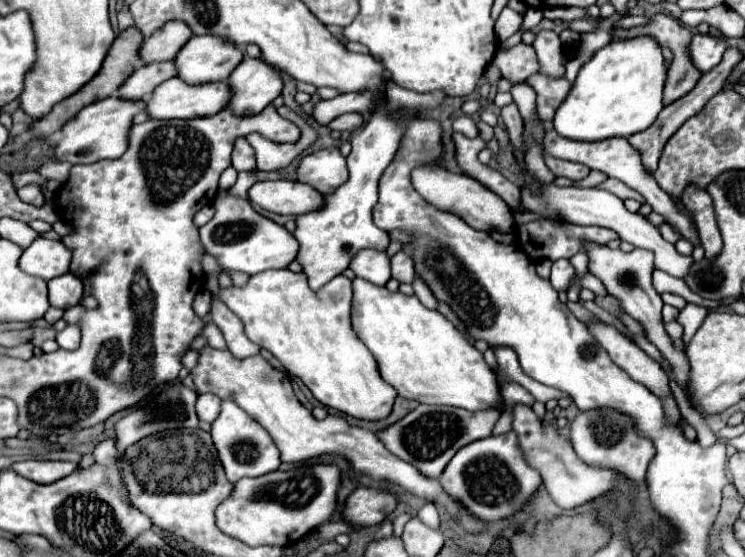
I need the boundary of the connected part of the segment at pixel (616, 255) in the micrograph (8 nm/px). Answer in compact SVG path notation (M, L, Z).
M587 242L585 246L585 254L589 256L589 272L593 276L597 276L607 292L611 296L615 296L625 312L635 318L637 322L643 324L647 338L661 350L661 354L671 362L673 372L675 372L675 380L681 388L685 388L687 378L689 378L689 366L687 366L687 358L685 352L679 352L671 346L671 338L667 336L665 328L663 328L663 320L661 320L661 308L663 308L663 300L661 296L655 292L655 288L651 286L651 272L653 272L653 252L651 250L643 250L643 248L635 248L633 252L623 252L620 249L611 249L609 246L599 246L593 242Z

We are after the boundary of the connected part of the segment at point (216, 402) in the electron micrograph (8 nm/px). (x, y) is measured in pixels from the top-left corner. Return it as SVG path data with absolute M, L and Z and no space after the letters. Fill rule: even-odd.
M199 394L197 398L197 416L201 422L215 422L221 412L221 400L213 394Z

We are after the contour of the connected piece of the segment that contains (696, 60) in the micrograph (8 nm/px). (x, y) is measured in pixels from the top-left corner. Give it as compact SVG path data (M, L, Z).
M695 32L691 36L687 54L689 54L689 60L695 66L695 70L705 74L721 62L721 56L725 50L727 50L725 36L705 36L705 34Z

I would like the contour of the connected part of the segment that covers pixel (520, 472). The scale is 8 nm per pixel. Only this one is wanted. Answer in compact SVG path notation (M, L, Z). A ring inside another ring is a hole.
M513 431L463 446L463 450L453 456L439 482L451 496L461 500L481 520L513 518L541 488L541 476L525 462Z

